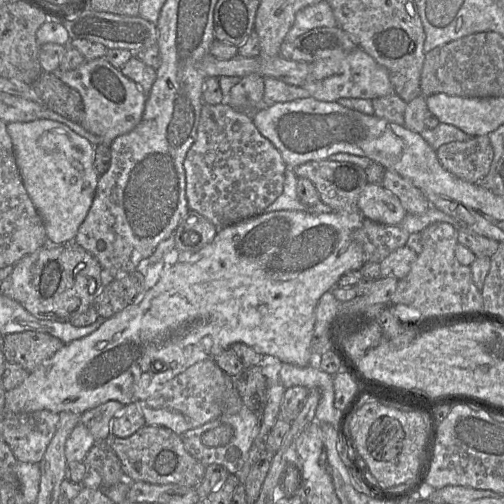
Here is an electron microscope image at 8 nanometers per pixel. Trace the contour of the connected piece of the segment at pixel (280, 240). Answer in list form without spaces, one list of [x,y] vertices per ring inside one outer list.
[[[280,210],[235,223],[218,229],[213,241],[197,252],[179,252],[173,250],[163,258],[164,268],[161,272],[147,272],[141,268],[144,275],[143,289],[138,297],[122,311],[106,319],[93,333],[65,344],[51,358],[44,361],[18,387],[6,391],[5,415],[19,414],[39,410],[49,410],[54,413],[73,412],[83,414],[108,401],[118,401],[124,406],[144,401],[162,388],[169,380],[185,371],[188,367],[205,359],[215,359],[234,343],[241,342],[260,351],[263,355],[274,356],[282,363],[290,363],[305,367],[313,362],[311,342],[315,325],[315,310],[320,297],[332,290],[339,278],[351,270],[360,270],[366,263],[365,254],[358,243],[352,239],[352,232],[361,227],[364,217],[360,212],[339,213],[332,211],[323,214],[311,214],[305,211]]]

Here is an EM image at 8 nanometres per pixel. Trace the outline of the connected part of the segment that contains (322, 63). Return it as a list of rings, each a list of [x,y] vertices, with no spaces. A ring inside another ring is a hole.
[[[360,47],[345,56],[331,56],[308,64],[308,75],[302,87],[317,100],[324,102],[333,102],[340,98],[373,100],[395,93],[387,69]]]

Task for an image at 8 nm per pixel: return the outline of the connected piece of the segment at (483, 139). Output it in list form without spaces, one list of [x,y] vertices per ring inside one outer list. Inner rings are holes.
[[[488,135],[454,141],[436,150],[441,166],[457,178],[478,183],[489,172],[493,160],[493,148]]]

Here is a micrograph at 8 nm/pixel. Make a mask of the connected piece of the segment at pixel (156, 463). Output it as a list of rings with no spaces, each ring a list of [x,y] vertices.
[[[145,425],[127,438],[111,437],[110,445],[120,460],[121,469],[126,480],[158,485],[174,484],[194,488],[203,480],[206,466],[189,454],[181,436],[166,427]]]

